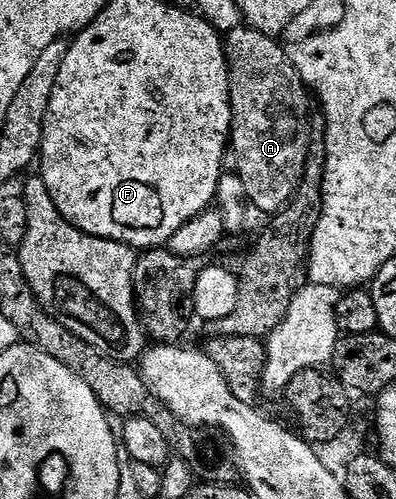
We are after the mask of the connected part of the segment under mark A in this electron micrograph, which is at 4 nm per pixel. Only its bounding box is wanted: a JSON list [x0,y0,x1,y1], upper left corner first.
[224,25,311,213]

